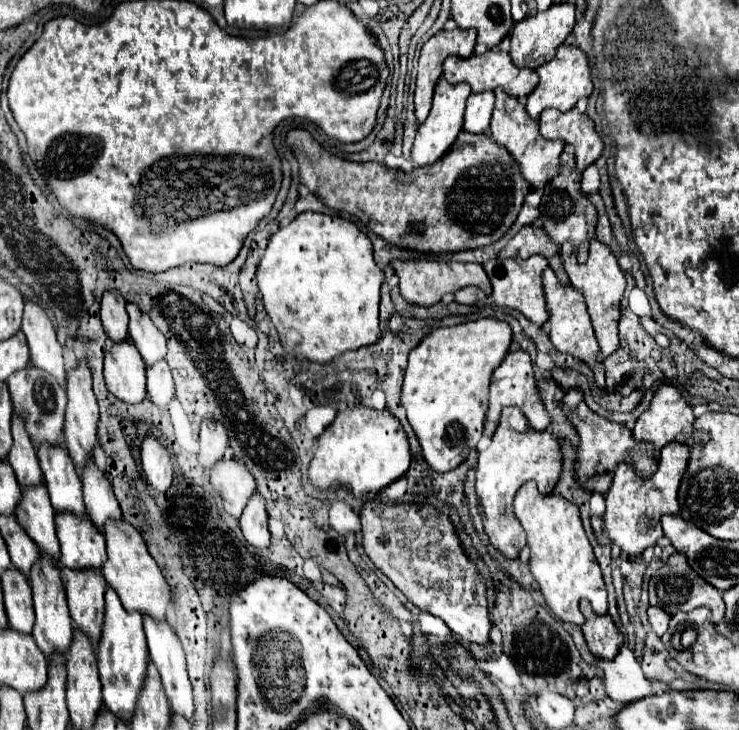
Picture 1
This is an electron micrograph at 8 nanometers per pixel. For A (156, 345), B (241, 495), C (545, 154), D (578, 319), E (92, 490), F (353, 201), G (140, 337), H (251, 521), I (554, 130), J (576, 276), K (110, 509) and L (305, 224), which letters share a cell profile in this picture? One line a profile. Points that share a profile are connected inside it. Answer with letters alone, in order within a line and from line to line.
A G
B
C
D
E K
F
H
I
J
L

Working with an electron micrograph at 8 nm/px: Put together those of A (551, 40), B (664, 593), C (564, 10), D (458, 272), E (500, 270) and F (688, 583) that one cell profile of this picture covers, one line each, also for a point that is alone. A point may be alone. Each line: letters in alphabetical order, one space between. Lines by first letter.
A C
B F
D
E

